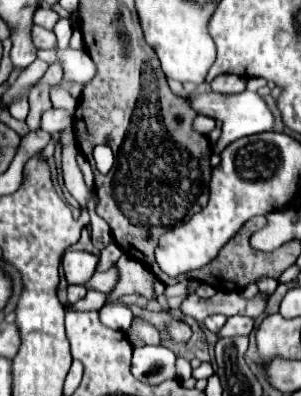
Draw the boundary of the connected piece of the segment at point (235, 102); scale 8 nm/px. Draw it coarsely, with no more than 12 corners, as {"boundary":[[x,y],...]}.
{"boundary":[[257,92],[185,96],[195,114],[221,124],[217,154],[267,132],[273,116]]}

